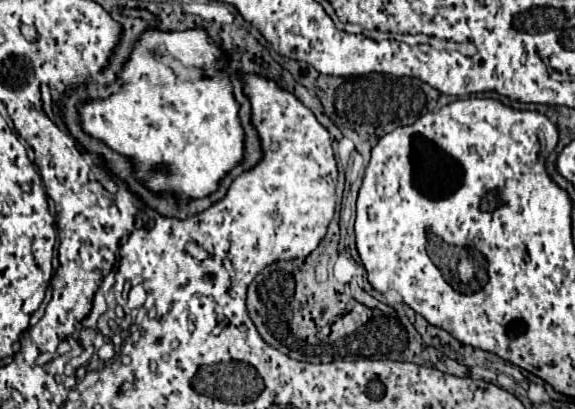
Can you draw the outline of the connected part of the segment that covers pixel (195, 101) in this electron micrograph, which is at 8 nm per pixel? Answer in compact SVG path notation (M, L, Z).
M154 28L144 32L134 46L130 64L120 70L120 78L124 80L120 90L106 100L80 106L84 130L104 140L116 152L130 156L136 164L136 176L144 180L150 190L172 192L180 202L208 196L218 188L220 178L242 160L244 146L232 86L228 80L218 80L202 72L202 66L210 64L220 54L222 50L210 40L206 30L162 32Z

